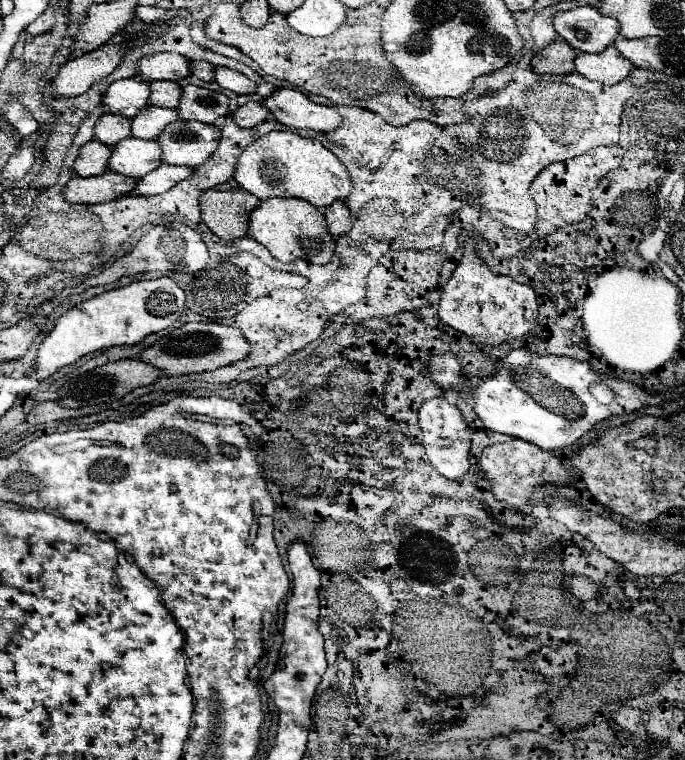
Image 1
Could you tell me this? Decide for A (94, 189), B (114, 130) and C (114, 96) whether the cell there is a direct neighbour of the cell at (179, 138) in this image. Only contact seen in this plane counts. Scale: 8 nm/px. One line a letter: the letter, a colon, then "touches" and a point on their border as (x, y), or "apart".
A: apart
B: apart
C: apart

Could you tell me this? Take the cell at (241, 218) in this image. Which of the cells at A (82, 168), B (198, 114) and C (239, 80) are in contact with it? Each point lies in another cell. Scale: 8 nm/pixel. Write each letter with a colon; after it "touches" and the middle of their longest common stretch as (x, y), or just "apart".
A: apart
B: apart
C: apart

